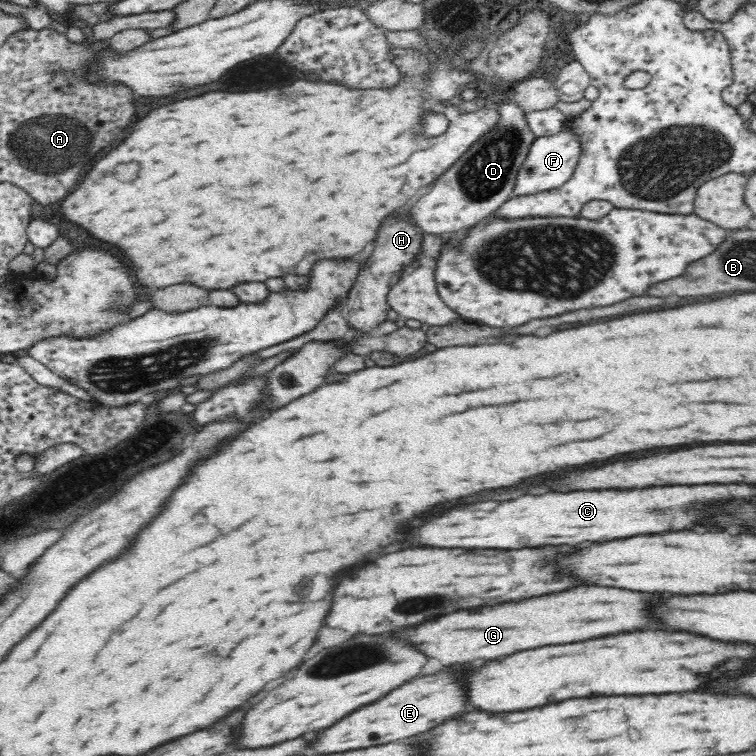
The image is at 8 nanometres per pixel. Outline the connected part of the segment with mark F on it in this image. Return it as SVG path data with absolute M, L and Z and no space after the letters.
M566 126L560 134L536 138L526 162L522 164L520 172L516 175L512 196L520 198L520 196L532 196L532 194L560 188L572 176L580 153L581 142L577 141L572 131L567 130Z

